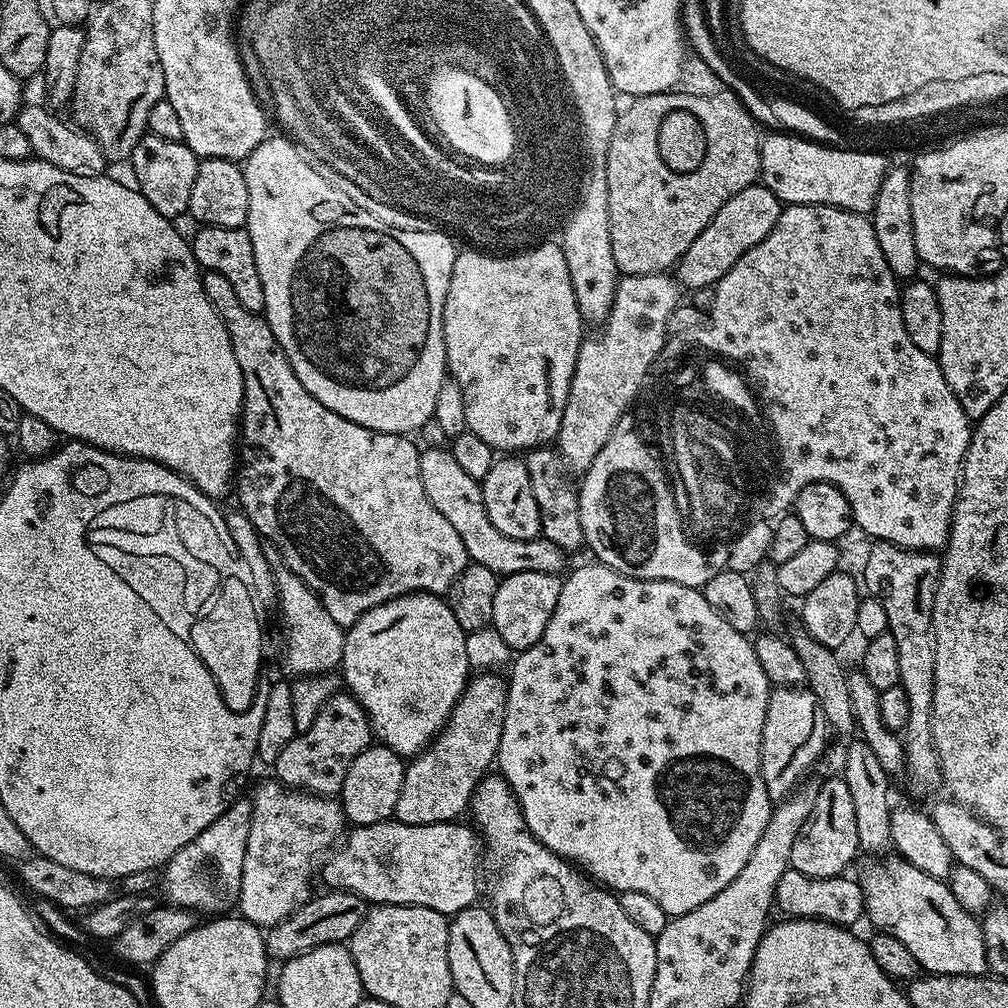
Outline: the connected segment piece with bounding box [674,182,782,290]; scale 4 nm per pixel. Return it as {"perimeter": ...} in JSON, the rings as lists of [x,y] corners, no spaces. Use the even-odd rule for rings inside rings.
{"perimeter":[[[760,182],[734,194],[734,198],[730,198],[730,202],[726,202],[726,206],[714,214],[706,230],[702,230],[702,234],[690,242],[690,250],[680,256],[674,268],[675,279],[688,290],[715,286],[734,266],[734,262],[746,254],[746,250],[758,246],[758,242],[762,242],[762,238],[774,230],[781,207],[782,201]]]}

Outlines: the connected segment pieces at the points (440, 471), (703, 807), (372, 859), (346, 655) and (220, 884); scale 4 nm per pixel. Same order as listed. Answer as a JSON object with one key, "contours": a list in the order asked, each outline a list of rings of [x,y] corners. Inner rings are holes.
{"contours":[[[[447,447],[424,448],[421,451],[420,477],[426,498],[430,498],[434,510],[438,510],[438,514],[442,514],[442,518],[446,518],[450,526],[454,526],[458,538],[462,538],[462,546],[466,546],[466,554],[471,563],[486,566],[486,570],[494,570],[500,578],[520,574],[522,570],[538,570],[542,574],[560,574],[565,571],[566,554],[558,546],[554,546],[554,542],[543,538],[506,538],[506,534],[498,534],[498,530],[494,530],[490,514],[486,514],[481,481],[470,478],[470,474],[462,471],[462,466],[454,462]]],[[[599,562],[591,563],[574,569],[572,573],[569,571],[563,577],[562,594],[558,594],[558,606],[554,606],[554,614],[550,618],[550,622],[546,622],[546,634],[542,634],[542,638],[538,638],[538,642],[534,642],[534,646],[530,646],[526,651],[519,653],[510,665],[510,671],[506,676],[508,697],[506,698],[504,721],[502,722],[502,742],[498,742],[495,767],[498,769],[499,775],[503,776],[510,786],[530,834],[535,840],[542,842],[542,846],[546,846],[555,856],[562,857],[569,864],[576,865],[585,876],[613,893],[619,894],[638,890],[641,894],[647,894],[649,898],[654,898],[654,902],[658,902],[658,906],[662,906],[662,910],[666,910],[669,918],[681,916],[698,906],[702,906],[702,902],[710,902],[710,898],[714,898],[714,894],[726,890],[726,886],[730,886],[730,882],[734,882],[734,878],[738,878],[742,866],[746,866],[746,862],[750,862],[750,854],[754,854],[754,846],[758,846],[758,838],[762,838],[762,830],[766,830],[766,822],[770,818],[774,804],[773,801],[769,800],[768,791],[762,782],[760,747],[762,746],[762,726],[766,722],[766,706],[768,705],[770,685],[766,674],[762,674],[762,665],[758,663],[758,654],[754,654],[752,640],[745,633],[734,630],[734,626],[730,626],[730,622],[723,620],[715,612],[714,606],[710,606],[710,602],[706,602],[701,589],[682,586],[678,582],[630,578],[610,570]]],[[[393,818],[353,827],[327,857],[327,887],[358,894],[372,906],[413,904],[451,918],[462,909],[473,907],[480,892],[482,841],[475,827],[460,823],[410,826]]],[[[430,592],[399,596],[366,610],[358,622],[347,628],[340,668],[344,672],[343,687],[368,715],[373,737],[402,758],[411,758],[420,755],[440,735],[468,685],[466,634],[462,626],[458,626],[458,618],[454,618],[454,610],[450,610],[447,599]]],[[[237,798],[202,834],[182,846],[163,865],[162,891],[169,905],[189,908],[194,913],[228,914],[240,903],[242,862],[246,862],[246,842],[250,838],[252,802]]]]}

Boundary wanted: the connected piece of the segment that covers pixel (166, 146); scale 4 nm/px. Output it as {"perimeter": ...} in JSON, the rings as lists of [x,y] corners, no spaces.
{"perimeter":[[[146,134],[134,146],[130,157],[135,187],[167,220],[175,221],[188,211],[190,190],[194,190],[194,178],[198,174],[200,160],[183,140],[167,140]]]}

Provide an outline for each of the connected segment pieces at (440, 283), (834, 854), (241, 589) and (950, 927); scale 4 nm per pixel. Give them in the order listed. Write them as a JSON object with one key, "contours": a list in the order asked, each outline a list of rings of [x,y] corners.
{"contours":[[[[280,136],[274,137],[273,140],[272,137],[265,138],[242,164],[246,190],[250,194],[246,227],[250,234],[250,242],[254,242],[254,262],[258,262],[262,294],[266,294],[262,315],[267,320],[270,330],[274,330],[274,338],[278,338],[294,374],[298,374],[298,382],[302,382],[302,386],[306,386],[306,390],[310,390],[310,394],[314,394],[314,398],[318,398],[322,406],[326,406],[334,414],[342,414],[342,418],[350,422],[358,422],[358,426],[366,426],[375,432],[415,433],[427,420],[432,419],[434,401],[438,398],[438,390],[442,390],[446,379],[448,359],[444,349],[444,307],[458,248],[452,245],[453,237],[443,230],[418,233],[386,226],[376,215],[362,210],[357,203],[346,198],[340,187],[335,183],[332,185],[322,173],[315,172],[300,157],[301,149],[291,139]]],[[[843,778],[821,783],[816,790],[814,810],[810,810],[810,818],[806,818],[802,830],[798,830],[798,838],[794,838],[794,850],[790,850],[791,868],[810,878],[839,876],[849,871],[852,859],[859,852],[858,825],[850,786],[846,786]]],[[[238,576],[223,580],[211,600],[212,606],[209,610],[207,607],[207,610],[196,621],[193,621],[188,641],[198,656],[202,658],[206,668],[210,670],[227,708],[232,712],[246,712],[253,707],[252,702],[256,696],[264,646],[260,616],[256,613],[257,601],[254,599],[253,589]]],[[[892,854],[887,858],[872,858],[869,864],[858,875],[858,883],[864,895],[864,911],[866,920],[873,924],[876,932],[885,932],[910,950],[914,958],[918,958],[921,969],[928,974],[950,974],[951,976],[982,976],[988,972],[986,962],[986,942],[981,921],[973,913],[968,912],[954,898],[945,881],[930,878],[930,874],[922,874],[918,866],[910,866],[910,862],[901,860]]]]}

